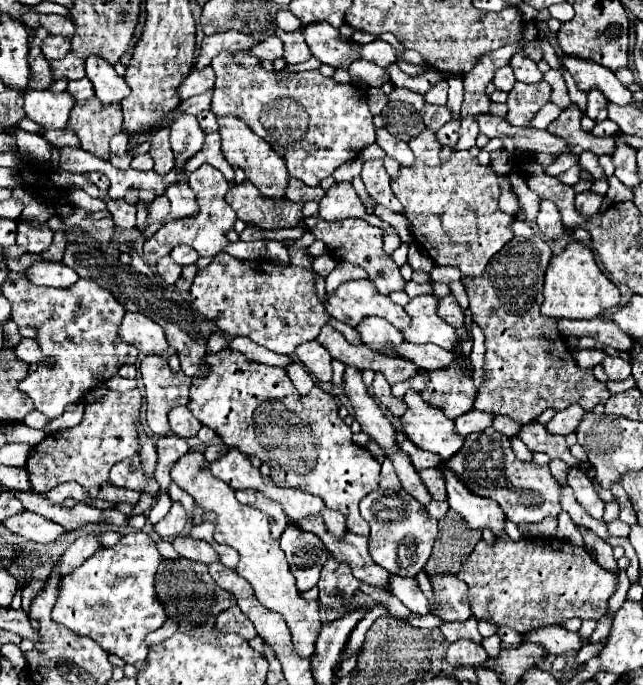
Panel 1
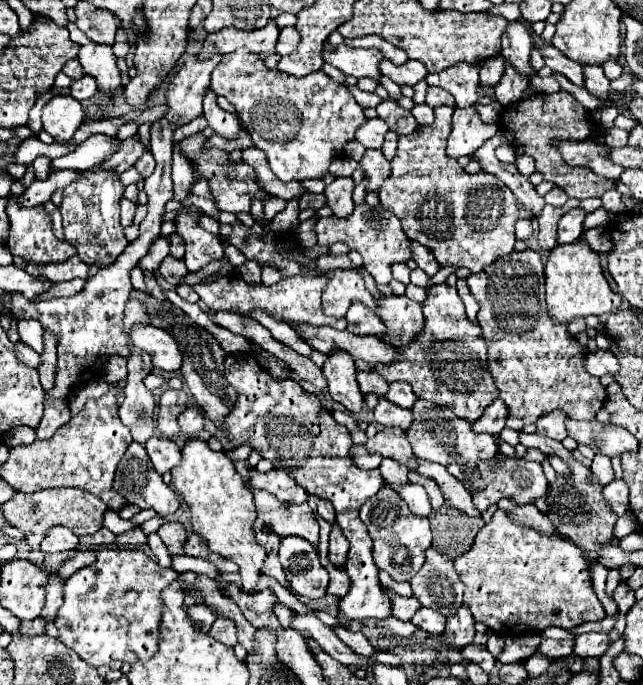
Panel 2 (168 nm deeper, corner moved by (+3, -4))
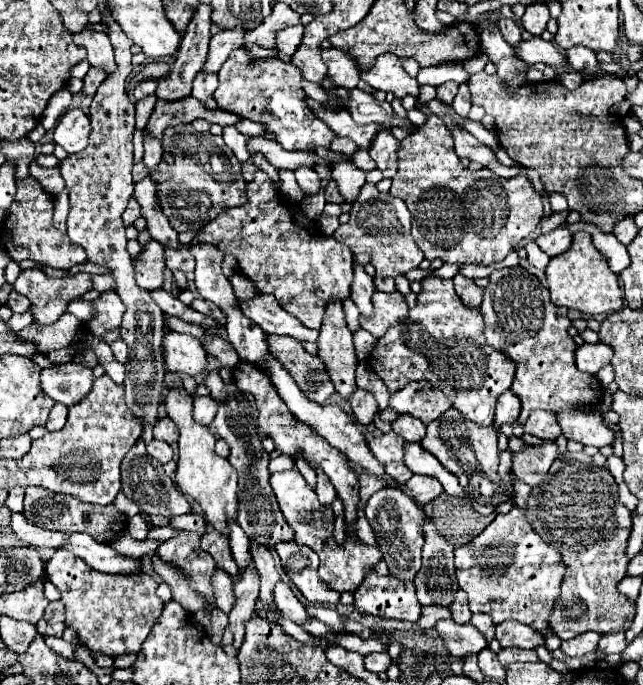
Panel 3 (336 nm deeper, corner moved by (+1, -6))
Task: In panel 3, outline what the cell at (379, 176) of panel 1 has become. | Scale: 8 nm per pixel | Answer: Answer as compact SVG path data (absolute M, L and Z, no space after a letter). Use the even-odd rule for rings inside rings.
M382 130L372 142L370 156L374 158L376 168L384 174L384 178L392 178L396 174L398 150L400 150L400 140L394 138L390 130Z

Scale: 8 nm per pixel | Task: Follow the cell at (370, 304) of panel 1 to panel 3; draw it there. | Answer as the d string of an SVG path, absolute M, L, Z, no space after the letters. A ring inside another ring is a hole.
M256 170L256 178L246 184L246 196L246 204L220 212L216 220L208 222L202 230L196 230L192 244L214 244L224 254L232 254L238 260L240 272L244 272L244 276L256 286L260 294L276 296L276 300L286 312L296 316L306 328L318 330L326 304L330 300L344 300L346 296L350 296L354 254L350 252L350 248L346 248L346 244L322 236L314 228L314 220L302 216L298 204L282 202L278 188L274 188L274 182L266 176L266 172Z

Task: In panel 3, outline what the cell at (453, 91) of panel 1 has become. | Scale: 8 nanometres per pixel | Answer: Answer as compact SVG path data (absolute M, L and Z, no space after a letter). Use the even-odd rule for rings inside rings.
M430 116L428 122L402 140L398 152L398 172L392 178L392 196L406 198L406 206L412 214L412 238L428 260L440 258L446 264L494 264L504 260L528 234L532 234L542 220L542 200L532 188L526 174L514 178L500 178L488 168L472 172L462 166L454 152L454 140L450 130L438 116Z

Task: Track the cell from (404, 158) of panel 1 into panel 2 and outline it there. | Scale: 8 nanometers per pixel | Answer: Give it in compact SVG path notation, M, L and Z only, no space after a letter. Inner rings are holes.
M374 118L374 120L368 120L364 126L360 126L360 130L356 130L356 140L366 148L380 150L384 144L386 132L388 132L388 124L380 118Z

